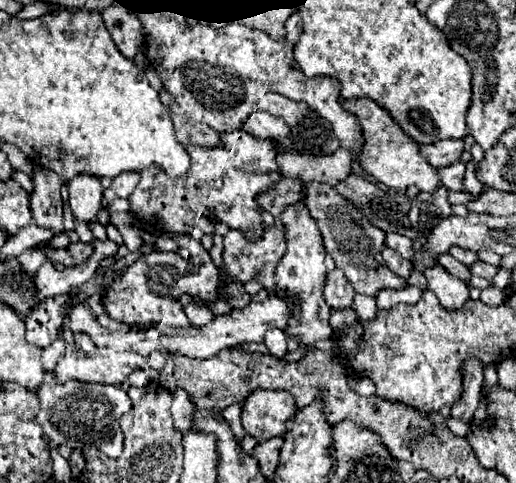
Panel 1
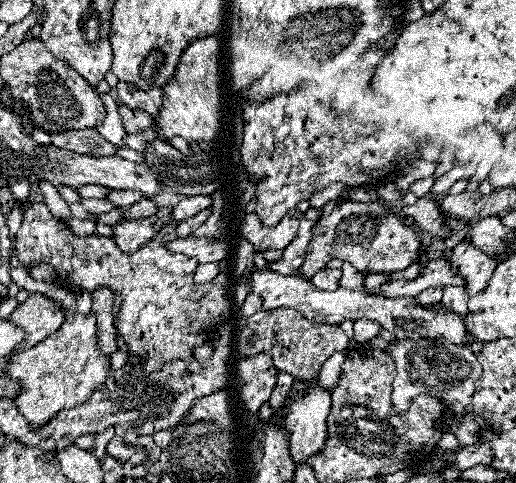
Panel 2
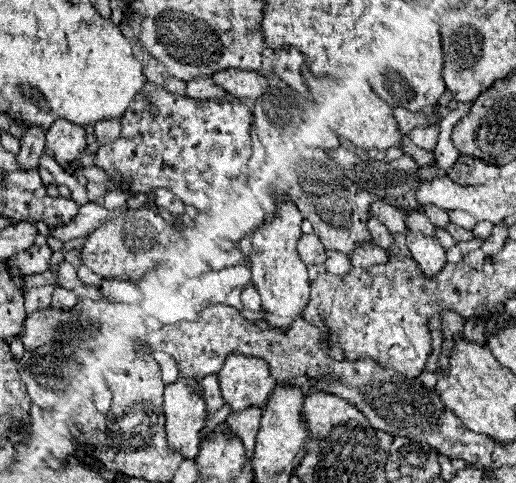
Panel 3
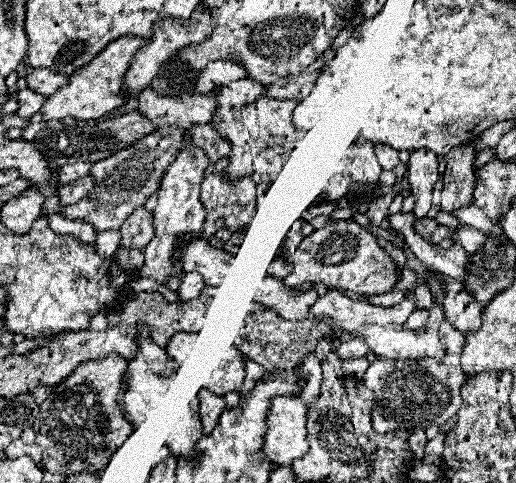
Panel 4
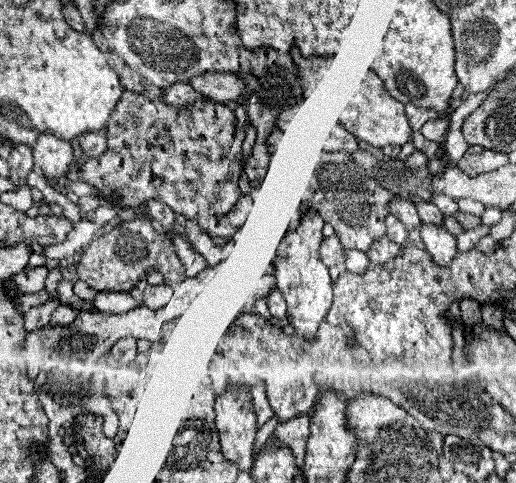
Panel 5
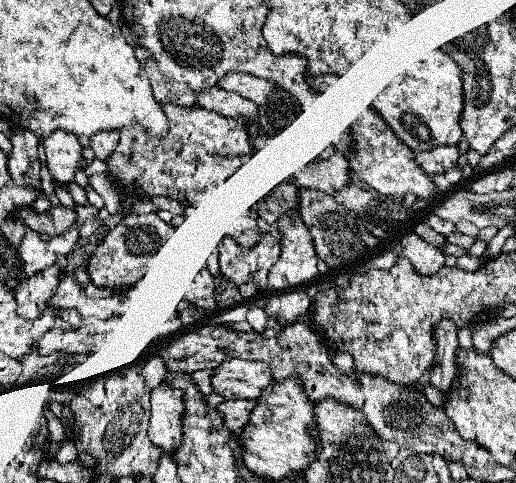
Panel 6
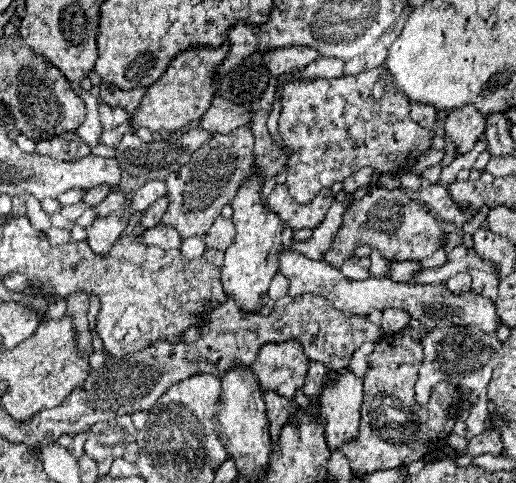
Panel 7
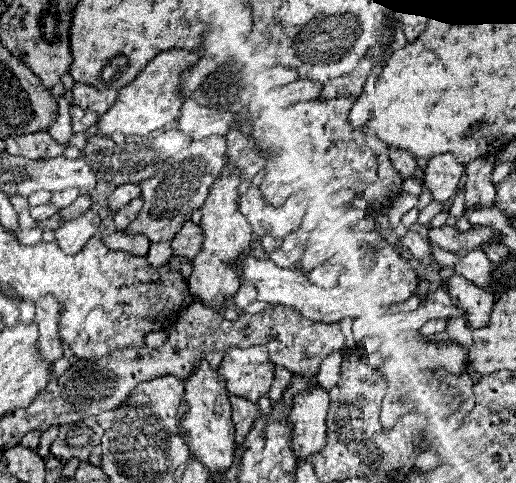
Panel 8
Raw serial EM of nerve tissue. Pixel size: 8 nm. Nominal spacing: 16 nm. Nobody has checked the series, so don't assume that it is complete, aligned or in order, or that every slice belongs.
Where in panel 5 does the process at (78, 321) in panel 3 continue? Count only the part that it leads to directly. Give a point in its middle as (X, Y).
(89, 336)

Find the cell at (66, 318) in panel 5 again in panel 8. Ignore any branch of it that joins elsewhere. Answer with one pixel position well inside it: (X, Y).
(432, 328)

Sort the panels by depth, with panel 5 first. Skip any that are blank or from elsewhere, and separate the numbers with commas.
5, 3, 7, 2, 8, 6, 1, 4

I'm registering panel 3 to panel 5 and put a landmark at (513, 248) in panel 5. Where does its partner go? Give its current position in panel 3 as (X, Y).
(501, 264)

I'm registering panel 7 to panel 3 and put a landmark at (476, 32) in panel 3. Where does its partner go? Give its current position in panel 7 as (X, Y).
(66, 10)

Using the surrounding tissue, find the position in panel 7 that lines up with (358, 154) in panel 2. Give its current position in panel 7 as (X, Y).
(385, 141)

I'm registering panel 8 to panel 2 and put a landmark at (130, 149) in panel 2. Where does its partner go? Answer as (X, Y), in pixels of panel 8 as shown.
(75, 147)

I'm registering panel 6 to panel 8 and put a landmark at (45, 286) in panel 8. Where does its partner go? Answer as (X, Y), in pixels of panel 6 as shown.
(448, 307)

